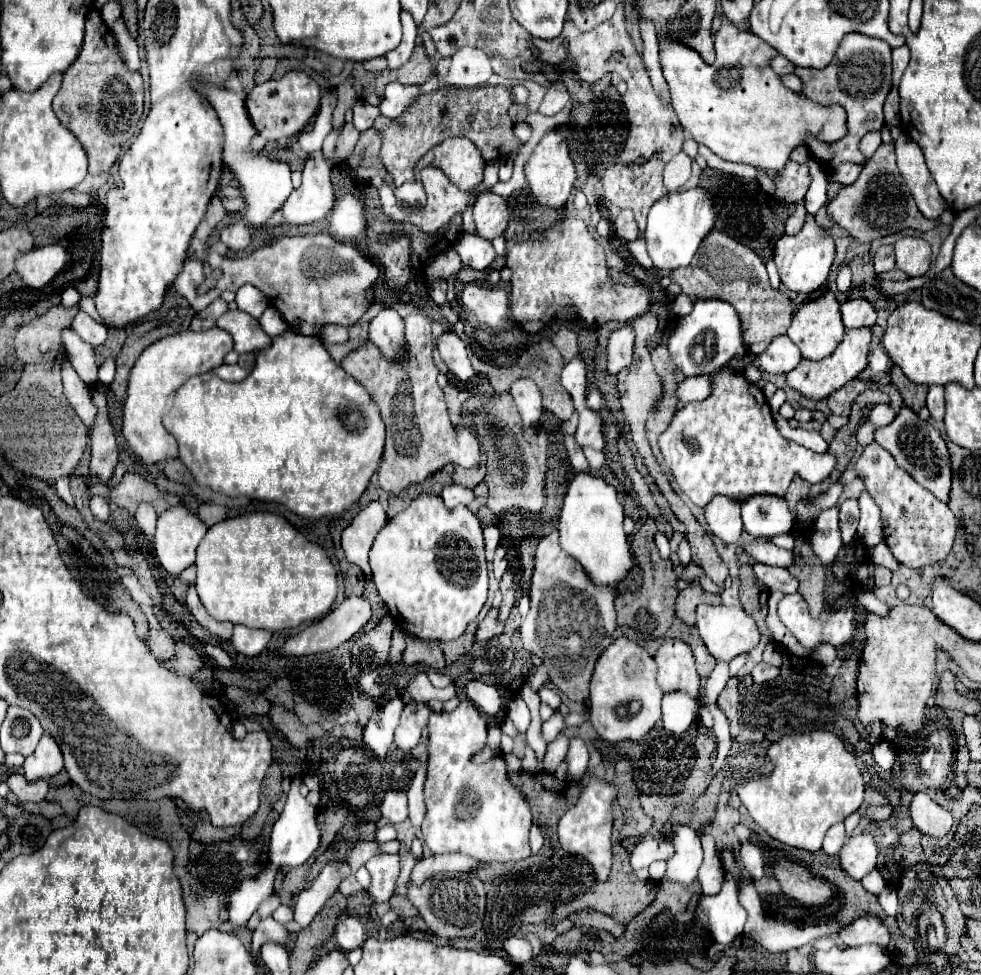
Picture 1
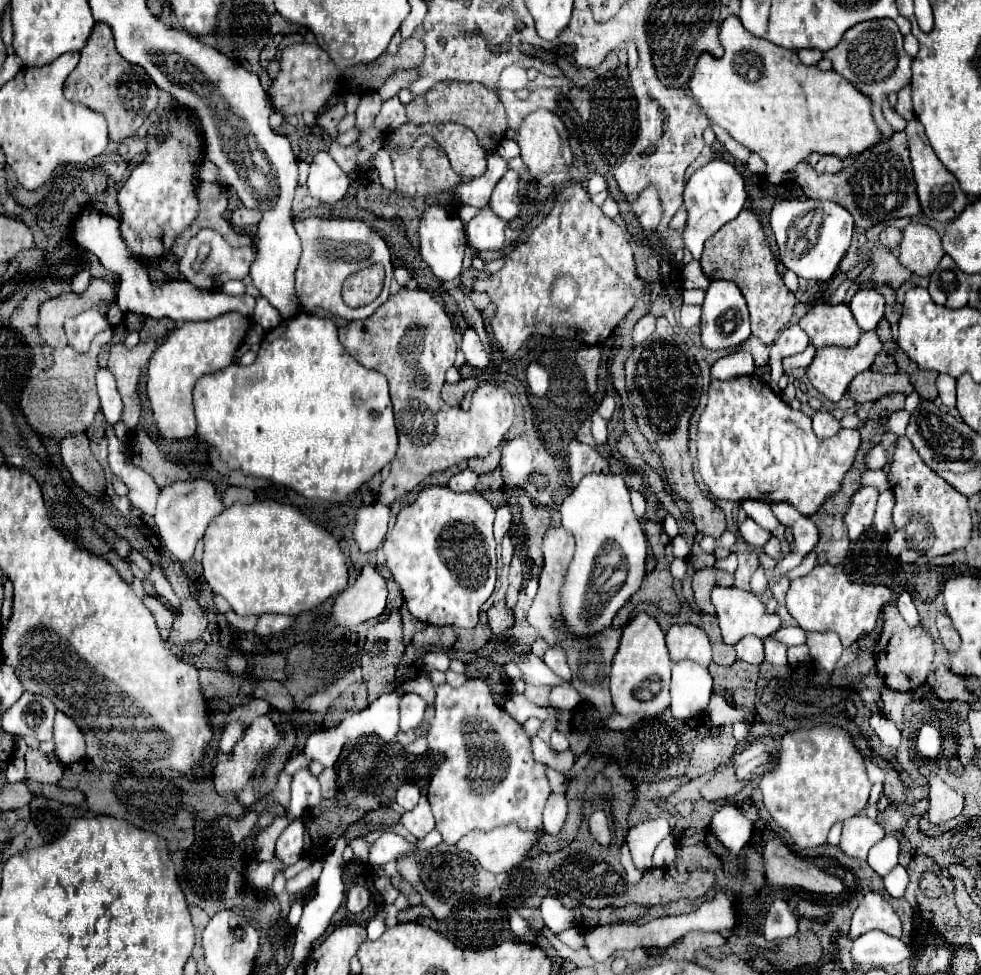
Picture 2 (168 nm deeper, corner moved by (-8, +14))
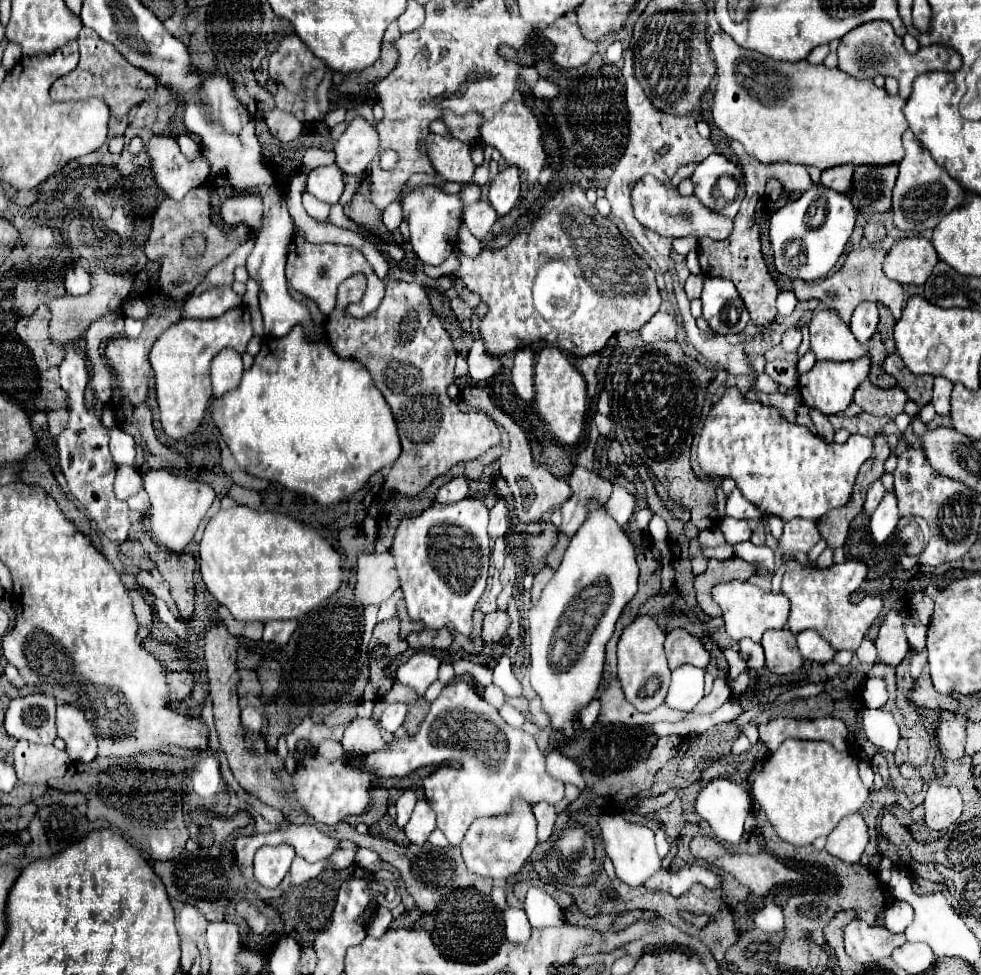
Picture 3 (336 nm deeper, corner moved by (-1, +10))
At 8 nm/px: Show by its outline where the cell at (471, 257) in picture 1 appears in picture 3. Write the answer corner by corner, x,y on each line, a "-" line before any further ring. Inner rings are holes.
483,200
463,210
463,222
471,230
471,234
477,236
479,240
483,240
491,232
491,226
495,224
495,220
497,220
497,212
493,210
493,206
489,206
489,202
483,202

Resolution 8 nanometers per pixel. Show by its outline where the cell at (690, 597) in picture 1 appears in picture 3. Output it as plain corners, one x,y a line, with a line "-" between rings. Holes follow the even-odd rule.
737,556
729,560
715,560
715,558
709,560
707,570
695,578
699,608
711,618
721,616
721,608
717,606
717,602
713,602
711,588
715,584
729,582
729,580
749,580
753,574
755,574
755,566

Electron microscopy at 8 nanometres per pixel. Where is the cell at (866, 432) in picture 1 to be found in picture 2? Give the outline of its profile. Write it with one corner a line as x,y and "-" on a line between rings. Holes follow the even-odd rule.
896,410
892,412
886,422
884,422
884,430
886,432
892,432
896,436
902,436
904,434
904,428
906,428
906,422
908,422
908,412
906,410

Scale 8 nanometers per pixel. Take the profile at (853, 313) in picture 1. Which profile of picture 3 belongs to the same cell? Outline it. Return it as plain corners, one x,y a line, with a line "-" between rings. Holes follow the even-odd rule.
861,302
857,306
857,310
853,312
851,318
851,332
855,334
855,338
865,344
877,330
877,322
879,322
879,314
877,314
877,306
873,302

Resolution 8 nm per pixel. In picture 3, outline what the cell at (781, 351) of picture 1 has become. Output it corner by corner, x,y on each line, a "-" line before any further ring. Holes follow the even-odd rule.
793,326
793,328
787,328
787,330
783,332
781,344
783,344
783,348
785,348
789,354
795,354
797,348
801,346
801,330
795,328
795,326

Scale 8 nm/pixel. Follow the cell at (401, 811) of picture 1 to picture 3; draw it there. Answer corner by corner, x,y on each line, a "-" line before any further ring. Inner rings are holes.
405,790
403,796
397,800
397,804
395,804
397,806
397,820
395,822
397,822
399,828
403,828
409,822
415,802
417,802
417,796
415,796
413,790

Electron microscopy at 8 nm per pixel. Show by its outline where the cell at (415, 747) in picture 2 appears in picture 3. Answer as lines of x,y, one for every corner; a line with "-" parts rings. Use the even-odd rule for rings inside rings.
379,702
375,714
371,718
355,718
345,731
341,738
341,745
345,754
353,754
353,756
361,756
365,752
371,752
371,750
379,750
383,746
383,738
379,734
379,726
377,726
377,720
379,720
379,714
383,710
383,704

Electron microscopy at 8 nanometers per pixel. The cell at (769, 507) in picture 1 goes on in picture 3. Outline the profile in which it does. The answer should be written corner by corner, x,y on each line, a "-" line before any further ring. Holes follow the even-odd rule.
793,518
785,524
783,538
779,540
779,552
809,552
819,542
819,530
813,520

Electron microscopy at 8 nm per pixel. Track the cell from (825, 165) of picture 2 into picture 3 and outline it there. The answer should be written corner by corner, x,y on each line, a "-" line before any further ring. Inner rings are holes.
837,166
837,168
829,168
821,174
821,184
835,188
837,192
849,192
853,190
853,170
855,166

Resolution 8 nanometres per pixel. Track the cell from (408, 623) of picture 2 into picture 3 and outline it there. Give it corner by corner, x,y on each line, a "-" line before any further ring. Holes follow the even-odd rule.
401,600
401,602
399,602
399,606
397,606
397,616
399,616
399,620
401,620
401,638
407,638
407,634
411,634
411,632
415,632
415,630
423,630
423,628
425,628
421,622
413,622
413,620
409,618
409,614
407,614
407,610
405,610
405,602
403,602
403,600

